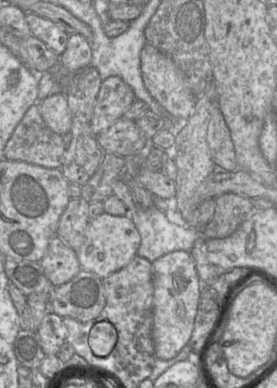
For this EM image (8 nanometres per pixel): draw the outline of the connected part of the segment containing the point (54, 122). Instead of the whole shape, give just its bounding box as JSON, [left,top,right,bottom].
[37,93,72,135]

